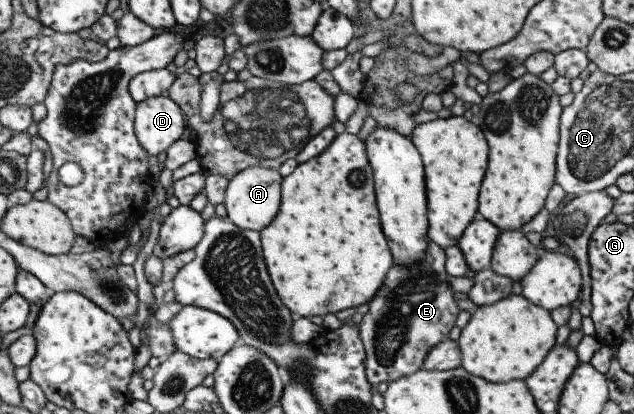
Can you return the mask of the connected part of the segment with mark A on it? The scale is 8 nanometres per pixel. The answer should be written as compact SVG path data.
M246 167L234 175L228 182L223 196L223 205L228 216L238 228L248 231L262 231L271 223L278 212L281 192L281 180L277 169L266 167Z

